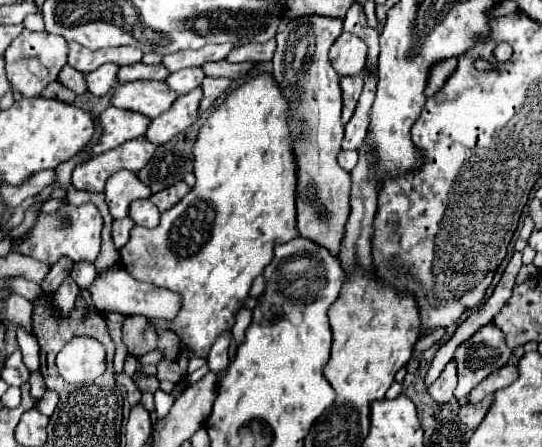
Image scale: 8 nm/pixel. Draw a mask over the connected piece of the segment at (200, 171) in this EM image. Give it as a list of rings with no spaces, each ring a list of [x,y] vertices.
[[[261,74],[257,78],[251,78],[249,82],[241,84],[235,92],[229,94],[229,98],[205,120],[205,124],[201,126],[199,130],[199,136],[197,136],[197,142],[195,142],[195,178],[197,178],[197,184],[195,188],[179,202],[175,204],[173,208],[169,208],[167,212],[161,214],[161,224],[157,228],[141,228],[141,226],[135,226],[131,230],[131,240],[127,242],[127,246],[123,246],[119,250],[119,256],[121,256],[121,266],[137,280],[141,282],[151,282],[153,286],[159,286],[159,288],[167,288],[171,292],[177,292],[181,296],[181,310],[177,312],[177,316],[173,320],[149,320],[159,336],[157,340],[157,350],[163,352],[163,358],[161,362],[157,362],[157,374],[159,374],[159,380],[169,380],[173,384],[179,384],[185,380],[187,376],[187,364],[189,364],[189,358],[195,354],[199,358],[207,358],[213,342],[219,338],[219,334],[223,334],[223,330],[229,330],[233,326],[233,316],[235,312],[241,308],[241,302],[247,298],[247,292],[253,284],[253,280],[263,274],[263,268],[271,262],[273,258],[273,248],[277,244],[285,244],[289,242],[291,238],[299,236],[297,232],[297,226],[295,226],[295,184],[297,184],[297,176],[295,176],[295,160],[293,160],[293,154],[291,154],[291,138],[289,138],[289,126],[287,126],[287,102],[281,94],[281,90],[277,88],[277,84],[273,82],[271,76],[267,74]]]

